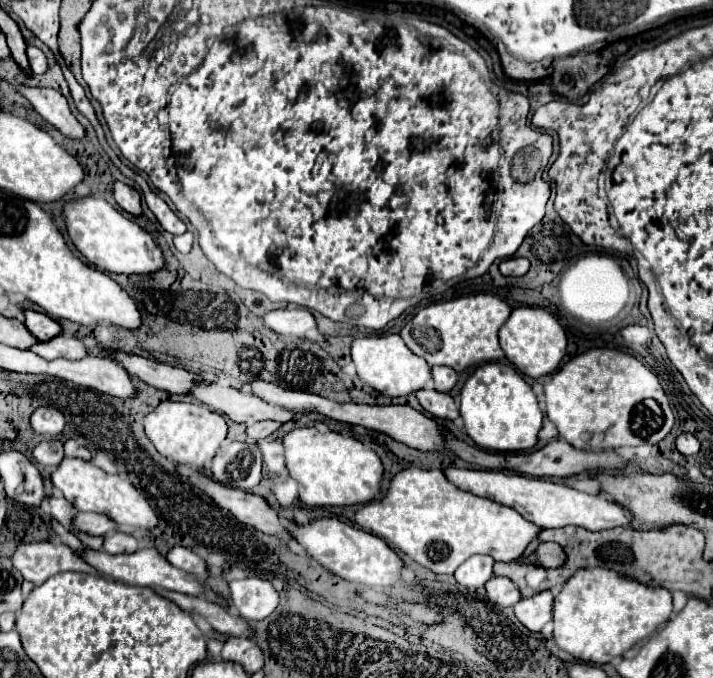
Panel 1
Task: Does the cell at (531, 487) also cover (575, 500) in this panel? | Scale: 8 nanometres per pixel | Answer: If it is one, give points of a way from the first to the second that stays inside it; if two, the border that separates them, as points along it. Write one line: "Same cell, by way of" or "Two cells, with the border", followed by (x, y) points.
Same cell, by way of (552, 502)

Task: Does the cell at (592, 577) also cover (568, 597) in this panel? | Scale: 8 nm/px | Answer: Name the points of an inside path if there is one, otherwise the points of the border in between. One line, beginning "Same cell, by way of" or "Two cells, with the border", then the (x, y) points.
Same cell, by way of (571, 595)

